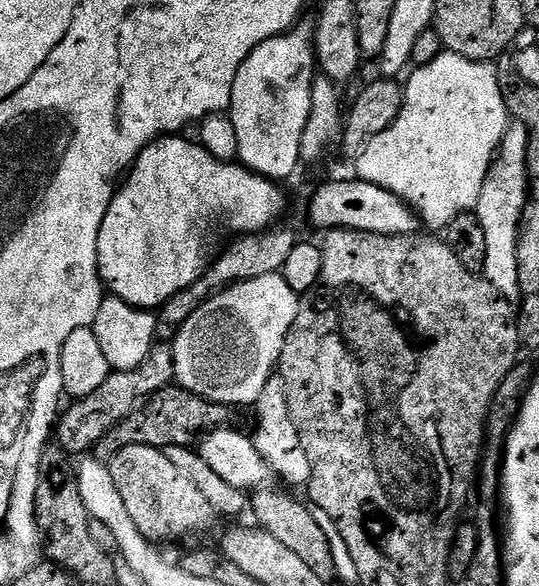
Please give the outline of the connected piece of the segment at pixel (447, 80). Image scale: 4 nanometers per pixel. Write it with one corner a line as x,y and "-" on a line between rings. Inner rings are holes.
442,51
442,53
435,59
431,59
431,63
416,66
416,68
408,74
408,77
409,82
404,82
403,85
405,102
399,111
399,115
395,119
395,123
391,123
391,127
387,127
387,131
375,135
375,139
371,139
371,143
367,143
367,147
364,151
356,157
356,176
362,181
375,183
379,187
391,191
395,196
400,197
401,200
417,214
420,224
424,226
424,228
425,225
429,228
426,230
437,231
433,229
441,229
441,231
445,231
448,230
449,224
451,224
457,217
460,217
461,214
476,210
477,204
479,203
479,195
483,191
483,183
487,179
489,169
493,166
497,155
497,149
501,146
503,135
509,129
511,124
509,109
505,106
503,91
499,87
496,68
494,68
494,66
488,61
472,61
458,53

